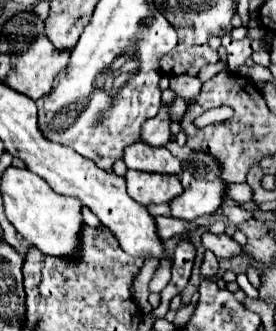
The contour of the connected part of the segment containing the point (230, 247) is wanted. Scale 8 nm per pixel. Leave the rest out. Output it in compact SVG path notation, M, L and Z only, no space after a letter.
M204 232L202 244L204 244L206 250L214 252L216 258L236 258L236 256L242 254L242 246L236 244L236 242L234 242L230 236L226 236L226 234L216 236L216 234Z

